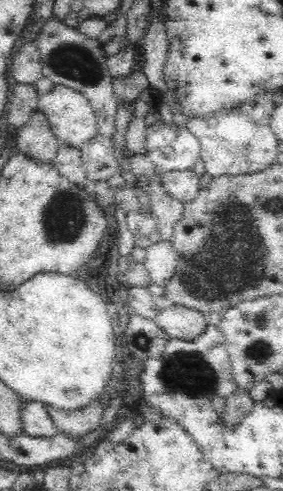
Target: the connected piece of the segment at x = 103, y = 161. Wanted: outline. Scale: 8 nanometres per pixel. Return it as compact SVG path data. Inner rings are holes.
M97 133L92 139L81 147L81 162L83 163L89 181L108 181L114 174L120 173L113 143L110 137Z

